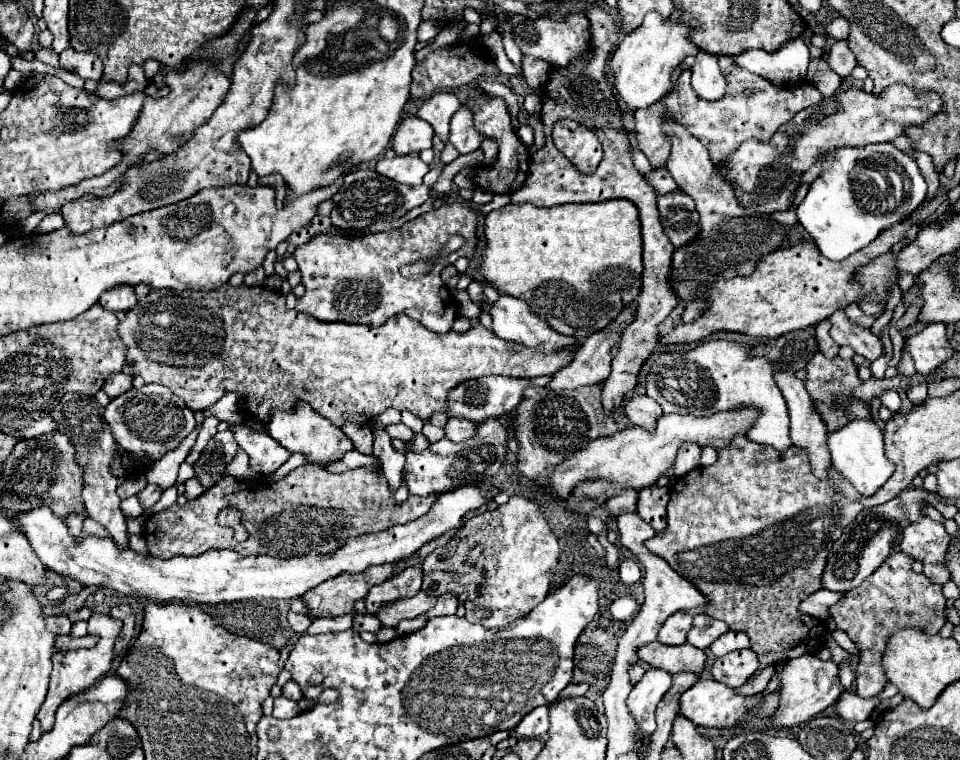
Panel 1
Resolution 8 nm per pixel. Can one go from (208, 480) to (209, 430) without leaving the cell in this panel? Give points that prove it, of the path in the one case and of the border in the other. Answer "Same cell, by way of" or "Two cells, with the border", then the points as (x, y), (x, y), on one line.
Two cells, with the border (193, 465), (197, 463), (201, 454), (205, 451), (208, 441), (218, 431)

